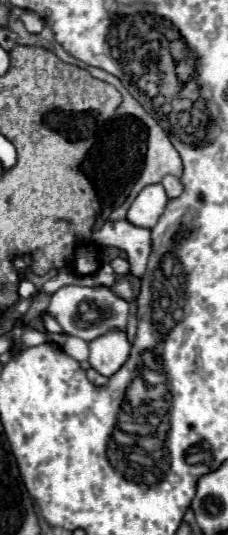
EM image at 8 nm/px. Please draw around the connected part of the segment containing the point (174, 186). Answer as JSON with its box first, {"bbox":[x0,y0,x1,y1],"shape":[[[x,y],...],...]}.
{"bbox":[162,174,184,198],"shape":[[[172,174],[164,176],[162,184],[164,184],[164,188],[166,188],[166,194],[168,194],[170,198],[176,198],[176,196],[180,196],[180,194],[182,194],[182,190],[184,190],[184,186],[182,186],[180,178],[176,178],[176,176],[172,176]]]}

